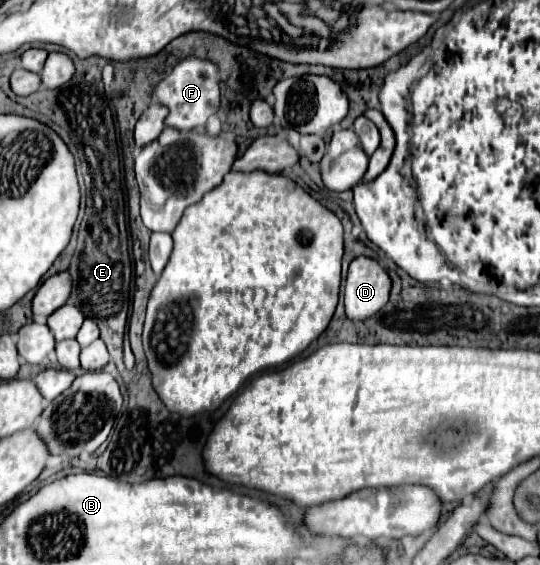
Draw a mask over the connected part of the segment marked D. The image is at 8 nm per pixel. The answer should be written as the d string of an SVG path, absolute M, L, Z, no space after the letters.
M359 256L349 264L345 280L345 314L349 320L369 320L389 302L391 278L371 258Z

